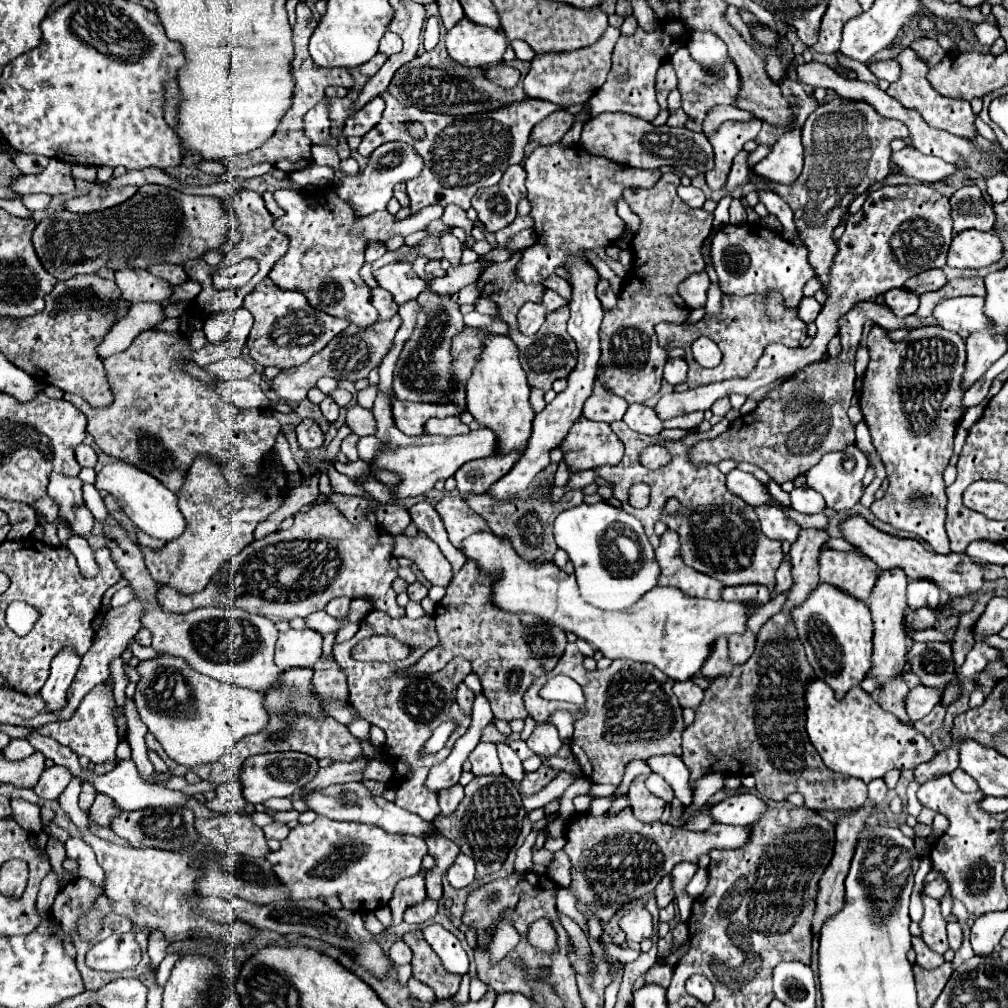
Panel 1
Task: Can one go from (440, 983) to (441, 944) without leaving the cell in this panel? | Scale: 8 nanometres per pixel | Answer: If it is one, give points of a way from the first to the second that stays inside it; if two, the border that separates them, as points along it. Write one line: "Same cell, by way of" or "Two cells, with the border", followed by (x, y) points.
Two cells, with the border (422, 930), (426, 942), (430, 944), (432, 950), (436, 952), (436, 954), (440, 957), (442, 966), (448, 972), (460, 975), (462, 977)

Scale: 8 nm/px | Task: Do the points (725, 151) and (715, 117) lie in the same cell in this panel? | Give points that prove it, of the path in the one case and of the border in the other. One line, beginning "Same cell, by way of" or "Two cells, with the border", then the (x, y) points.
Two cells, with the border (708, 138), (708, 136), (712, 136), (720, 128), (724, 121), (748, 122), (748, 120), (756, 117)

